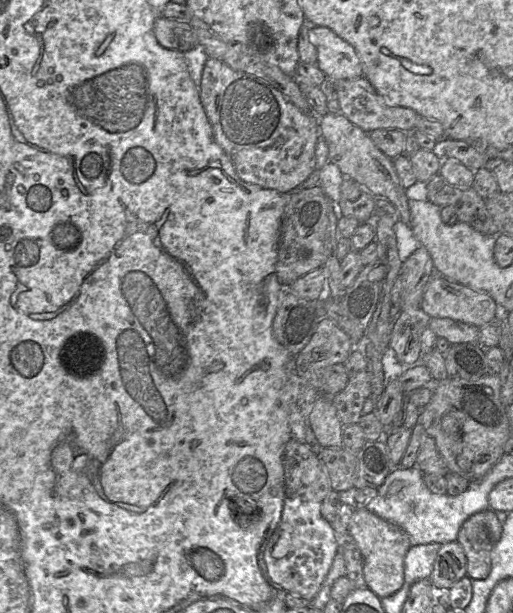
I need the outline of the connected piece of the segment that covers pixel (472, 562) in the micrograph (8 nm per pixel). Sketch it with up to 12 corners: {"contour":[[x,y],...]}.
{"contour":[[486,511],[470,516],[457,540],[467,559],[467,576],[491,572],[494,543]]}

